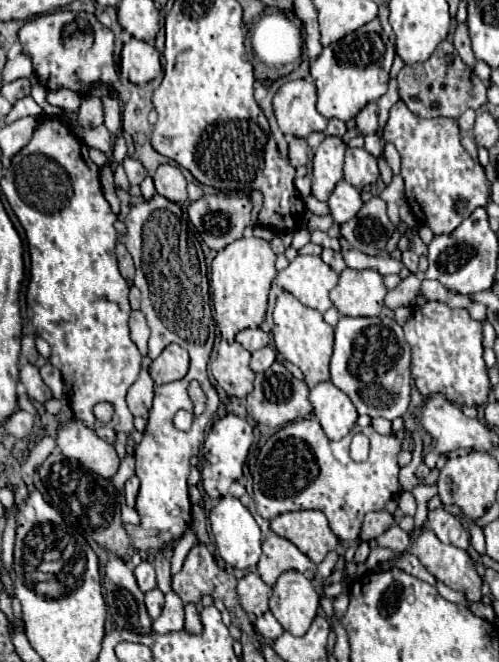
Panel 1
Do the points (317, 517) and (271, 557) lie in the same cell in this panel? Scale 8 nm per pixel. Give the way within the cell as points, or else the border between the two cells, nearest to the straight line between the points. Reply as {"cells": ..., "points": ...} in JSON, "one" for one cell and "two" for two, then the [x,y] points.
{"cells":"two","points":[[273,532],[279,535],[279,537],[284,537],[291,541],[295,547],[298,547],[311,561],[317,564]]}

